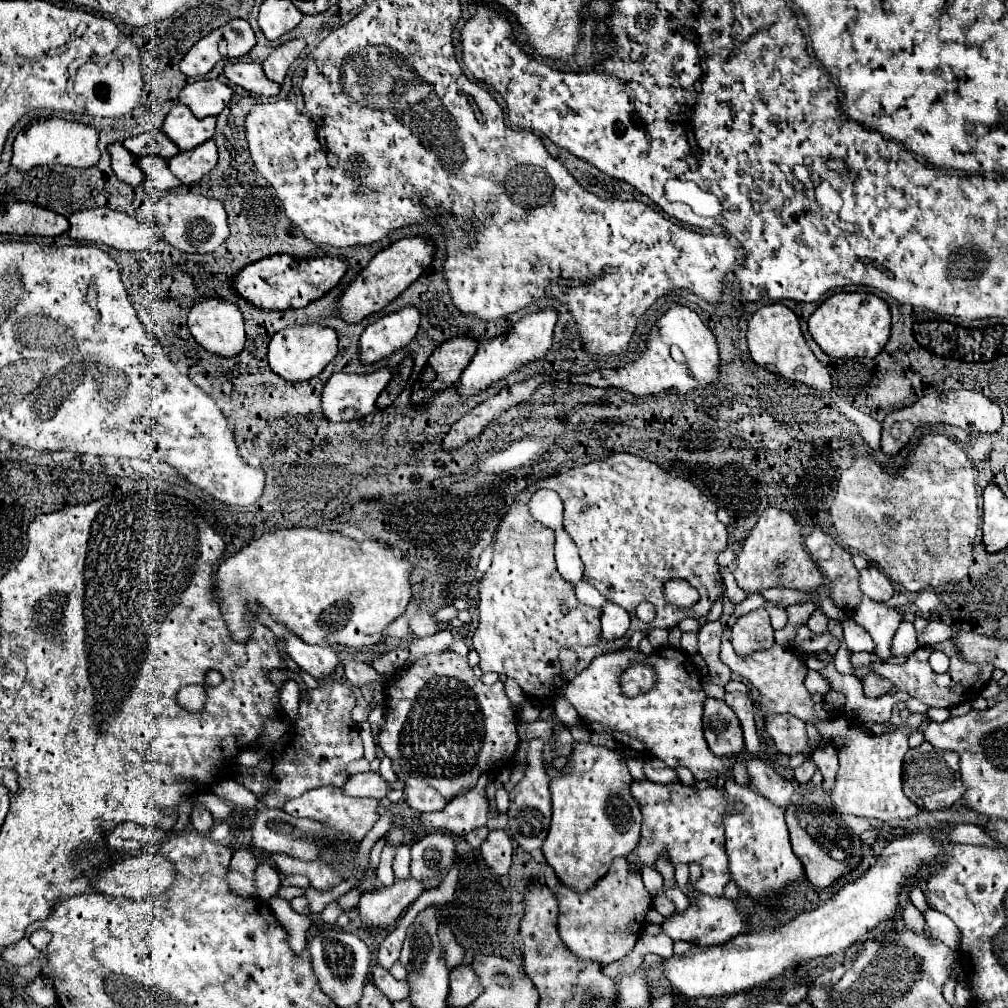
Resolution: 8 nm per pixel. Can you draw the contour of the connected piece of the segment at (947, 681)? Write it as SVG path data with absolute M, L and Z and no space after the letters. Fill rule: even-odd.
M949 638L945 642L939 642L939 644L933 644L933 646L923 646L923 648L917 648L913 654L909 654L907 662L905 664L891 664L891 662L871 662L867 666L859 666L859 668L853 668L855 670L855 676L859 678L865 678L869 672L877 672L879 676L887 678L893 688L891 692L887 692L889 696L895 696L899 692L903 694L909 694L917 700L921 700L923 704L927 706L935 706L935 708L953 708L957 704L965 704L965 702L973 702L979 692L989 684L991 680L991 672L993 672L993 664L987 662L987 664L979 664L979 662L967 662L963 660L957 644L955 644L955 638ZM933 650L943 650L949 660L951 660L951 666L945 674L937 674L931 670L929 666L929 654Z

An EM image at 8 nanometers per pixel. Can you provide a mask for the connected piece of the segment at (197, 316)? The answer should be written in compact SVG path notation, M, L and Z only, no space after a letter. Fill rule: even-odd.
M201 298L189 312L189 332L209 352L235 356L245 346L243 314L223 298Z

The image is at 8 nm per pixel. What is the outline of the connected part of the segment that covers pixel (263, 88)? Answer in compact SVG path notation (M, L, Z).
M227 64L225 66L225 76L229 78L231 84L241 86L247 92L261 94L261 96L277 96L279 94L279 84L269 80L263 74L261 64Z

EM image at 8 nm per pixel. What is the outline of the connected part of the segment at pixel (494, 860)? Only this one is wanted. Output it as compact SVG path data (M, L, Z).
M491 830L485 842L481 844L481 856L483 860L499 874L505 876L511 868L511 852L513 844L511 838L505 834L505 830Z

